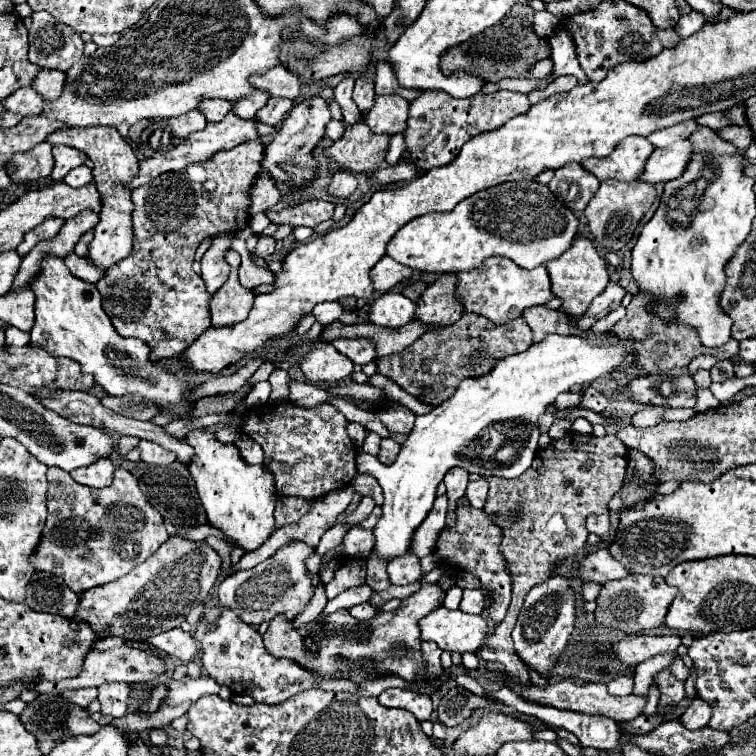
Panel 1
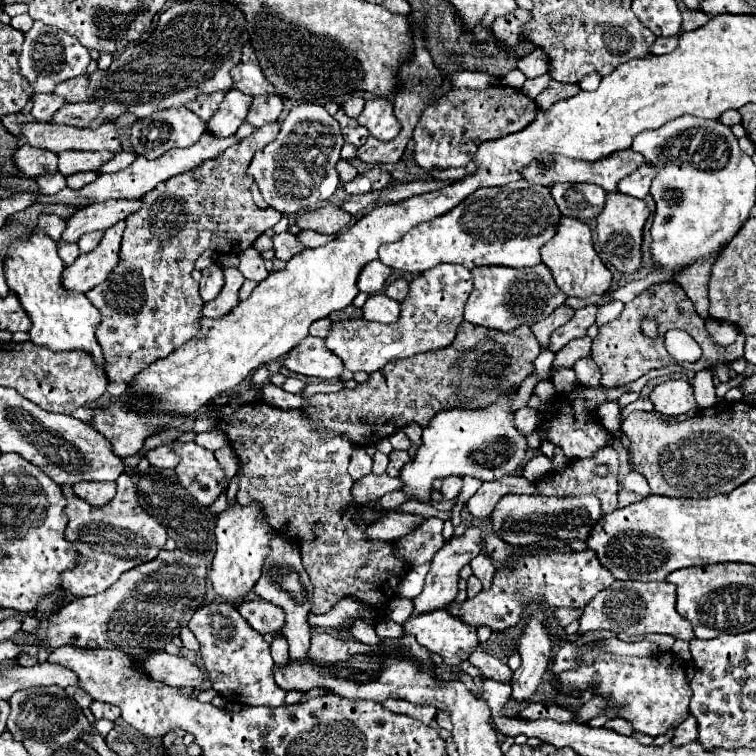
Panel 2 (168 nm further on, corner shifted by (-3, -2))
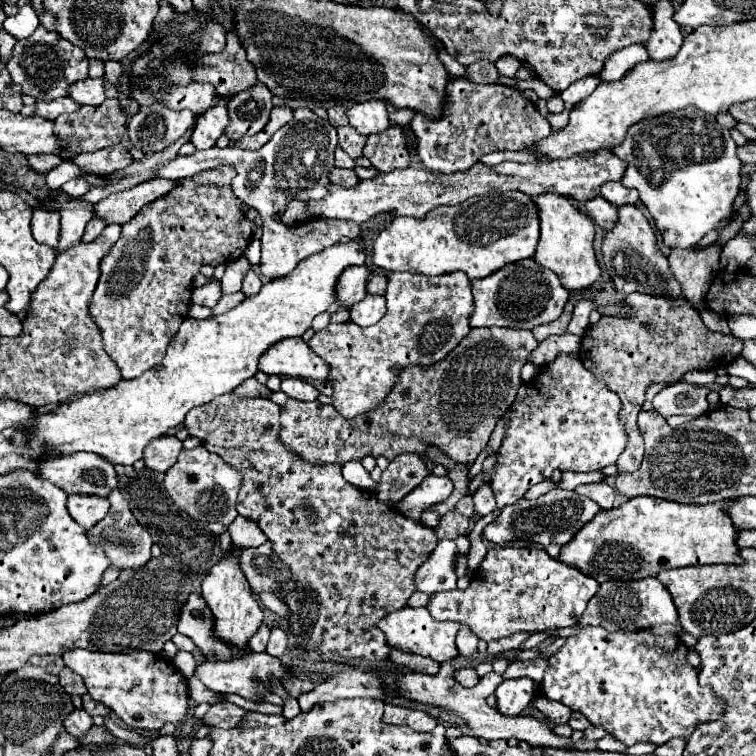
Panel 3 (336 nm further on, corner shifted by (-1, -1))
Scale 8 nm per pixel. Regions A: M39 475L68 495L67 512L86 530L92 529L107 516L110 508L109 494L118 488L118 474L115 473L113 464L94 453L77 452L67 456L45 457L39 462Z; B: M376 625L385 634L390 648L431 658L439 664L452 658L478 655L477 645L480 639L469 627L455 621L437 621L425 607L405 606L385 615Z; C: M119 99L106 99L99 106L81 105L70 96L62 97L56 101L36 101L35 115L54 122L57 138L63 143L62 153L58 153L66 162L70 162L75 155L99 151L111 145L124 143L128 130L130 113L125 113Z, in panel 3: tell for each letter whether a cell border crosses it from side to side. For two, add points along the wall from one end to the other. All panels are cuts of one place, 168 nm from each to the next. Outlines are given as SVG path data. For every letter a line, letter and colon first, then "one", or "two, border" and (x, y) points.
A: two, border (68, 496), (71, 494), (92, 494), (107, 498)
B: two, border (460, 624), (454, 638), (454, 643), (460, 656)
C: two, border (82, 105), (73, 112), (61, 114), (54, 122)

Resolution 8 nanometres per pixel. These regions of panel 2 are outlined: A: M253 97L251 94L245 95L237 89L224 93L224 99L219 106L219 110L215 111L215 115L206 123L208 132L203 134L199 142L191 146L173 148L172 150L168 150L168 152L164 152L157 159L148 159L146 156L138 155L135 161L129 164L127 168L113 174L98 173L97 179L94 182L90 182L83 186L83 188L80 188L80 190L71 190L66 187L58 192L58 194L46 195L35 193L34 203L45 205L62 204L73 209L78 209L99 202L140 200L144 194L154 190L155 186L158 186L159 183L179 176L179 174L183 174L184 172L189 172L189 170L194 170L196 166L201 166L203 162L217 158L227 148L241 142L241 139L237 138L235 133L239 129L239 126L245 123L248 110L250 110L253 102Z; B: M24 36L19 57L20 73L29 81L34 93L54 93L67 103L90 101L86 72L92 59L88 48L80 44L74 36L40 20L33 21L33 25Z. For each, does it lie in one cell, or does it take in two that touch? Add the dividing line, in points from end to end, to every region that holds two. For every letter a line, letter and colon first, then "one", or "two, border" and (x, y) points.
A: two, border (208, 131), (216, 136), (234, 134)
B: two, border (86, 74), (69, 77), (61, 81), (53, 89), (54, 92)

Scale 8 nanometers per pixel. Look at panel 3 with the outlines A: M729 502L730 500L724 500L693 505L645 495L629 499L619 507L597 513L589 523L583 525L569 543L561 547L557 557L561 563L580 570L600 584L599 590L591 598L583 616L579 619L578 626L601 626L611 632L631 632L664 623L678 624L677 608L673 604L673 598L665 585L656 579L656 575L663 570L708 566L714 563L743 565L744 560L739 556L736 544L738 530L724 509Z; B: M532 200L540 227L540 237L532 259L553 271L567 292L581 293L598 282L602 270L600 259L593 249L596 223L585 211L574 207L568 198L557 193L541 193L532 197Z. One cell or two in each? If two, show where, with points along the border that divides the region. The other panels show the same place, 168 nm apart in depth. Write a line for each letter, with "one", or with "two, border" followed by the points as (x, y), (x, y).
A: two, border (655, 577), (649, 575), (632, 580), (611, 579), (605, 580), (600, 584)
B: one

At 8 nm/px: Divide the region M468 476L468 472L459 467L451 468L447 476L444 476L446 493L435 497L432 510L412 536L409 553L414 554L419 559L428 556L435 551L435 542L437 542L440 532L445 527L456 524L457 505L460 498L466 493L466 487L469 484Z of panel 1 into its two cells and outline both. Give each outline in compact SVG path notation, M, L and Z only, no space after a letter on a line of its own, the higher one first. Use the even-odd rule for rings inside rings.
M451 468L444 476L443 482L446 486L445 496L448 498L448 509L446 512L446 527L451 527L456 524L456 510L458 501L466 493L466 487L469 484L468 472L465 472L464 468Z
M436 496L432 510L430 510L426 519L423 520L419 529L412 536L409 553L420 559L435 551L435 542L437 542L440 532L446 527L447 509L447 496Z

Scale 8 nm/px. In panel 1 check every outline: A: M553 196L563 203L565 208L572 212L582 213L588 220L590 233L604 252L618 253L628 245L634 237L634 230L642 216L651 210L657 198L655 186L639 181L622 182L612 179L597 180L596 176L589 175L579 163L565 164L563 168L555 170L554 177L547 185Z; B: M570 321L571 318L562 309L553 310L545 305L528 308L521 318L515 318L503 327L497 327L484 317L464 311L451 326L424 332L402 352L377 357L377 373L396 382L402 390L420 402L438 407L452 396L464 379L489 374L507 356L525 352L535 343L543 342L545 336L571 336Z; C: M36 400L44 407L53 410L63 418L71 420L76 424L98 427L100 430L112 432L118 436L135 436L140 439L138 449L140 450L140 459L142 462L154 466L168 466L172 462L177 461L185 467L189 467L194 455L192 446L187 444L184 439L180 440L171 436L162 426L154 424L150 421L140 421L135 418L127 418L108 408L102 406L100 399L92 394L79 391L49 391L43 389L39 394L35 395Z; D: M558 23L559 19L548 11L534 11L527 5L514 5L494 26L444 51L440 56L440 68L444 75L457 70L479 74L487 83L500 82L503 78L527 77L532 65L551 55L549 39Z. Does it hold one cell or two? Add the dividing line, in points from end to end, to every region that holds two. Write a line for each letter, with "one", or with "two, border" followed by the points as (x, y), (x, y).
A: two, border (601, 182), (592, 197), (583, 211)
B: two, border (522, 317), (531, 330), (534, 343)
C: two, border (140, 440), (148, 439), (158, 443), (170, 450), (176, 456), (176, 460)
D: two, border (534, 11), (531, 18), (531, 29), (540, 37), (548, 39)

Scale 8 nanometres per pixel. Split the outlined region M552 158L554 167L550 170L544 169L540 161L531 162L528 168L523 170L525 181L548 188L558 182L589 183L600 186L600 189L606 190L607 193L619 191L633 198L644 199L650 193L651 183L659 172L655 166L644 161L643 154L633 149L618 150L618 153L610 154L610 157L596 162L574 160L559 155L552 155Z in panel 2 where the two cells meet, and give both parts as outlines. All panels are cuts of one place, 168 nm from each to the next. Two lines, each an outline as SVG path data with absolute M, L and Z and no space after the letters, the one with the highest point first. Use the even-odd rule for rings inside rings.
M633 149L618 150L618 153L610 154L610 157L602 158L596 162L574 160L572 158L552 155L554 167L546 170L541 166L540 161L531 162L526 170L523 170L524 179L531 184L550 188L558 182L589 183L600 186L600 189L607 193L618 191L619 181L634 172L636 168L645 163L643 154Z
M645 162L626 178L619 181L618 191L633 198L644 199L650 193L651 183L658 172L659 169L655 169L655 166Z

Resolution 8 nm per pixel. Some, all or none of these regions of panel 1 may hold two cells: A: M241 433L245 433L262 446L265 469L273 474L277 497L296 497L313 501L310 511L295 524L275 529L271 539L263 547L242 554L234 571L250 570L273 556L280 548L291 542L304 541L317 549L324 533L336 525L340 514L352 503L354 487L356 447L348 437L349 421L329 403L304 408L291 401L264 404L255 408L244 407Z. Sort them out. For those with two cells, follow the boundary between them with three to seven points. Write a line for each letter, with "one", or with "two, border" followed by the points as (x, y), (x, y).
A: two, border (351, 484), (331, 489), (313, 501)

